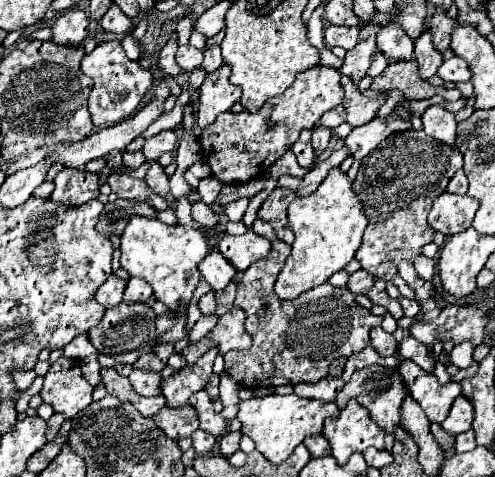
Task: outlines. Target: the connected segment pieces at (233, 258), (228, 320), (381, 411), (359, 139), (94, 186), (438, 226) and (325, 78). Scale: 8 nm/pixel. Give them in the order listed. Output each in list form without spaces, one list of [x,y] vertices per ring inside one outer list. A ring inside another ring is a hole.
[[[247,231],[237,237],[225,233],[219,241],[219,251],[223,253],[223,257],[229,259],[229,263],[237,271],[245,271],[251,263],[265,259],[269,255],[271,243],[253,231]]]
[[[233,307],[229,313],[219,317],[215,329],[207,333],[199,343],[187,345],[183,351],[187,363],[195,363],[205,351],[217,347],[221,355],[225,355],[231,349],[249,349],[251,347],[251,337],[243,327],[245,323],[245,311]]]
[[[365,367],[353,373],[351,381],[341,389],[341,393],[337,395],[335,403],[339,405],[339,409],[345,409],[349,399],[359,401],[365,409],[369,409],[369,413],[373,415],[373,421],[377,421],[383,429],[387,429],[389,433],[395,433],[395,429],[401,425],[401,403],[407,397],[407,387],[403,383],[403,377],[399,373],[399,369],[391,369],[391,367]]]
[[[399,113],[397,115],[387,115],[387,117],[377,117],[361,127],[355,127],[349,137],[345,139],[345,147],[351,149],[351,155],[355,159],[363,159],[369,151],[373,151],[377,147],[377,143],[381,143],[383,139],[387,139],[393,133],[401,133],[401,131],[409,131],[411,129],[411,121],[403,119]]]
[[[65,169],[55,177],[53,201],[81,205],[99,197],[99,175],[79,169]]]
[[[441,193],[429,211],[429,225],[435,231],[451,237],[471,225],[477,209],[477,199],[471,199],[469,195]]]
[[[317,65],[299,73],[283,95],[269,99],[257,113],[221,113],[213,125],[199,133],[199,143],[213,175],[221,183],[245,183],[249,179],[263,177],[267,169],[281,159],[287,149],[291,149],[303,129],[311,129],[325,111],[341,105],[343,95],[335,95],[341,93],[339,77],[337,69]]]

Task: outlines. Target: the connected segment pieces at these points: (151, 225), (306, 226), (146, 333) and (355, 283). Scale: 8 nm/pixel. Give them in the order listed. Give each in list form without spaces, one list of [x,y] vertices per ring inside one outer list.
[[[131,217],[121,237],[121,267],[131,277],[145,279],[157,301],[165,303],[171,311],[185,311],[193,291],[201,279],[197,269],[199,261],[209,253],[207,237],[199,229],[183,225],[165,225],[159,219]]]
[[[339,167],[329,171],[315,193],[309,197],[297,197],[287,211],[295,243],[291,245],[291,255],[287,257],[283,271],[279,273],[275,293],[281,299],[297,299],[301,293],[325,283],[355,257],[369,219],[353,191],[353,181]]]
[[[121,303],[109,307],[97,327],[93,327],[87,335],[97,353],[113,357],[117,363],[133,365],[143,351],[153,349],[155,345],[155,311],[147,303]]]
[[[355,271],[353,275],[351,275],[351,279],[349,279],[349,289],[355,293],[355,295],[367,295],[367,291],[373,287],[373,283],[377,281],[377,277],[375,275],[371,275],[371,273],[367,273],[367,271]]]

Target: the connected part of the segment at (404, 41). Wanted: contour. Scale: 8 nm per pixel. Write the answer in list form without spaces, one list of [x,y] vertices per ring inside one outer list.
[[[387,23],[377,33],[377,47],[389,61],[413,59],[413,39],[397,23]]]

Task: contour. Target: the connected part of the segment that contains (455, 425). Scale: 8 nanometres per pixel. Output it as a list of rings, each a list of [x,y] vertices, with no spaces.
[[[459,395],[451,407],[449,417],[441,423],[441,427],[449,433],[449,435],[459,435],[471,429],[473,423],[473,405],[465,395]]]

